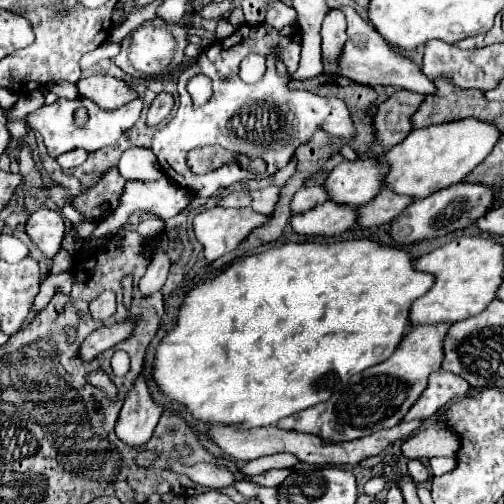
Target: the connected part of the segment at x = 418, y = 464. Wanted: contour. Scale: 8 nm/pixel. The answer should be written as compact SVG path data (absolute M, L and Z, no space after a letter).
M410 459L408 461L408 475L416 483L426 483L428 481L428 467L420 459Z

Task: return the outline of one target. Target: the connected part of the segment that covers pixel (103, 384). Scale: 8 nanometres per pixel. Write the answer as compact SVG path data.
M92 371L92 373L88 375L88 381L90 381L92 385L104 389L104 391L108 393L108 397L114 397L114 395L116 395L116 387L112 385L110 377L108 377L104 371Z

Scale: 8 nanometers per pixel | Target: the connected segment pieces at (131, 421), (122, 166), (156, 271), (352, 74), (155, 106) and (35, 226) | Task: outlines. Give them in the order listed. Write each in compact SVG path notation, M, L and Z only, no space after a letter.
M138 375L124 399L116 435L128 445L142 445L152 437L152 431L160 419L162 407L152 399L146 377Z
M128 149L120 163L118 163L118 171L126 181L132 179L140 179L144 183L152 183L156 179L162 179L164 173L160 171L160 165L156 163L156 157L150 149Z
M156 253L148 265L148 271L144 273L144 277L140 279L140 293L144 297L156 293L162 289L164 281L166 281L166 275L168 275L168 269L170 269L170 259L164 255L164 253Z
M346 7L346 21L348 21L348 41L340 57L340 71L338 71L340 75L368 87L376 87L376 85L398 87L398 89L408 89L422 95L432 95L436 91L434 83L424 75L422 67L416 65L412 59L400 55L394 47L388 47L382 35L378 35L376 29L370 23L366 23L352 7Z
M160 93L160 95L156 95L156 99L152 101L152 105L150 105L150 109L148 109L146 125L148 125L148 127L160 125L160 123L168 117L172 105L174 105L174 99L172 99L170 93Z
M38 209L26 221L26 233L34 241L34 245L50 259L58 255L62 249L64 237L64 219L58 211Z

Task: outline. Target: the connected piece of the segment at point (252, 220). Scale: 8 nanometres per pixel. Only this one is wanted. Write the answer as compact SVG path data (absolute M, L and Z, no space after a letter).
M212 207L194 219L196 239L204 245L206 263L214 263L218 257L234 251L268 215L260 215L244 209Z

